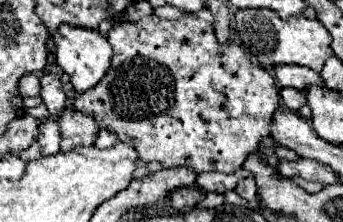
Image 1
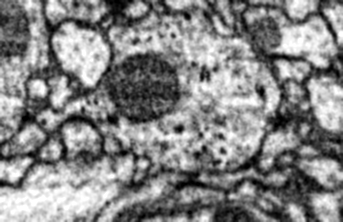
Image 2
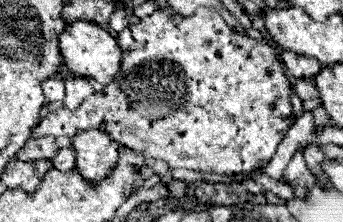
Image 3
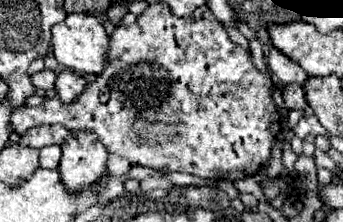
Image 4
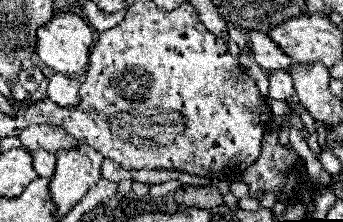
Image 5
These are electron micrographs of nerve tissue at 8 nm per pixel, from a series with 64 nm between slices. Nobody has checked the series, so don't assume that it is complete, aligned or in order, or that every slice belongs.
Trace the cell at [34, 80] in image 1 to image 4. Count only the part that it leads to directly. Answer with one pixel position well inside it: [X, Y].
[45, 81]

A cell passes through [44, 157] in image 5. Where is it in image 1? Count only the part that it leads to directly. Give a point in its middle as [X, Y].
[50, 133]

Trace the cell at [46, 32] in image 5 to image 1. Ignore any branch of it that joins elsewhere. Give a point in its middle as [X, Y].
[84, 54]

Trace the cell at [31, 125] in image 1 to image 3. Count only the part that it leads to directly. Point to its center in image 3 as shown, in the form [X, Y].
[36, 149]

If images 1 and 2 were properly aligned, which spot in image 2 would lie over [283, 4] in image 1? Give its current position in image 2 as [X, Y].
[285, 1]

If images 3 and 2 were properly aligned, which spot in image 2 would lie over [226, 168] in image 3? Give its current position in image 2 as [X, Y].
[210, 167]

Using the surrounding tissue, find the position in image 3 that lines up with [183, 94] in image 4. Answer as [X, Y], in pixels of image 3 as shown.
[192, 92]

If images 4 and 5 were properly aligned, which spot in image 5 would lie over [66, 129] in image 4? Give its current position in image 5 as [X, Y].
[58, 132]

